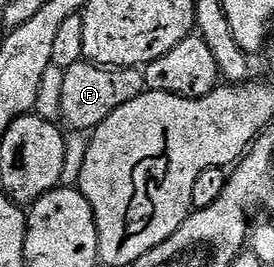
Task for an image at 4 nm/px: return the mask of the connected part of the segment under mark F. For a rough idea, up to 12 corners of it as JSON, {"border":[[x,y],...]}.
{"border":[[135,67],[64,68],[60,122],[92,133],[144,95]]}

